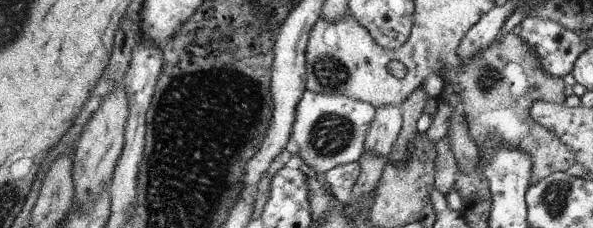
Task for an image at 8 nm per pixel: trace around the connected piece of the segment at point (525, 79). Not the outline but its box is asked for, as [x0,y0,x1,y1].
[440,32,576,184]

